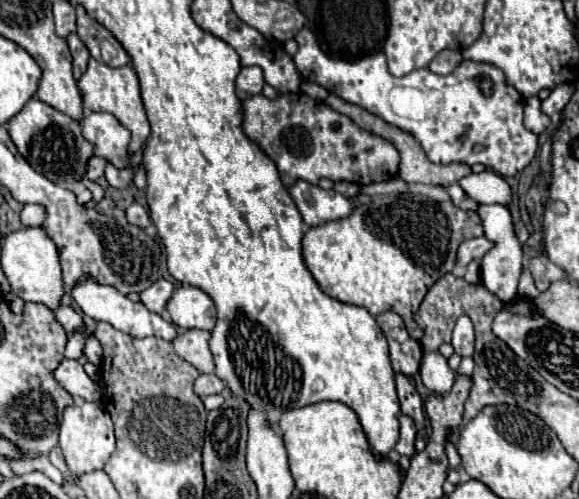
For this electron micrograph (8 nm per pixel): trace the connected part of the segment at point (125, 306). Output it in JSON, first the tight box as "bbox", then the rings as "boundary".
{"bbox":[71,275,177,341],"boundary":[[[85,275],[73,289],[71,289],[73,299],[77,301],[77,305],[81,307],[81,311],[89,317],[93,317],[95,321],[107,321],[111,323],[115,329],[131,335],[131,337],[163,337],[167,341],[173,341],[177,337],[177,329],[171,321],[167,321],[163,315],[159,313],[149,313],[139,301],[131,301],[129,297],[121,295],[117,289],[109,287],[109,285],[99,285],[93,277]]]}

